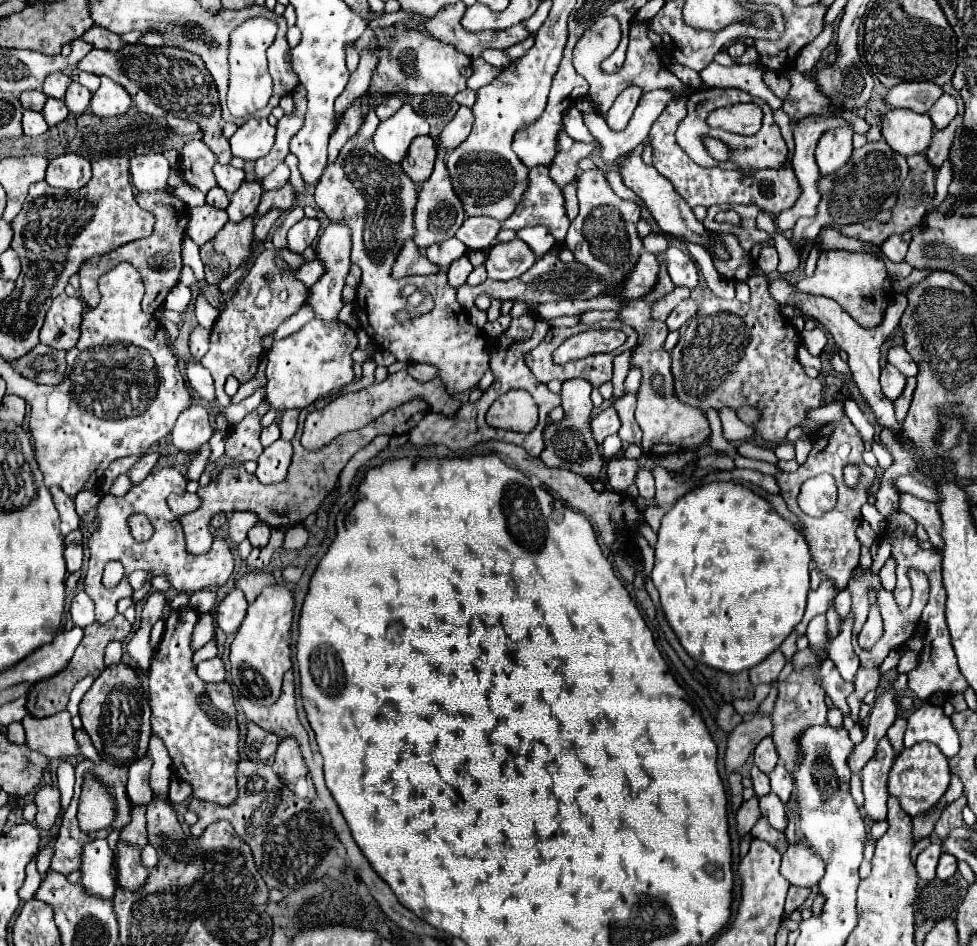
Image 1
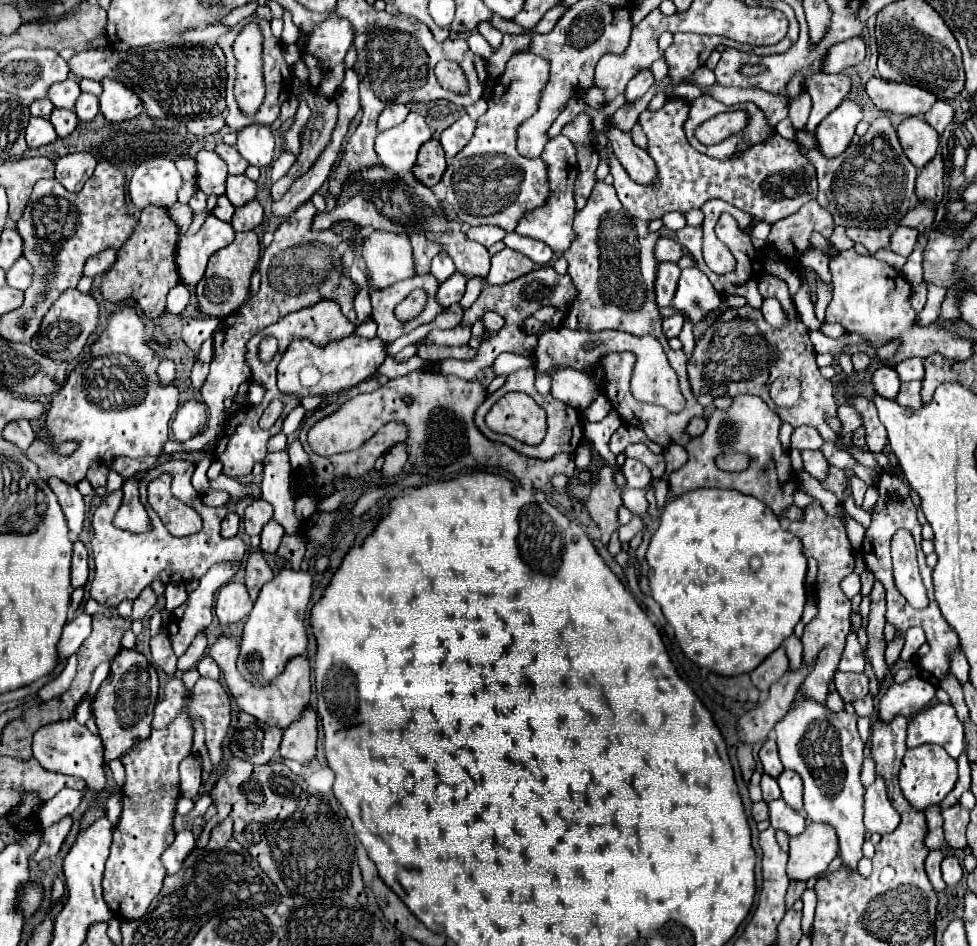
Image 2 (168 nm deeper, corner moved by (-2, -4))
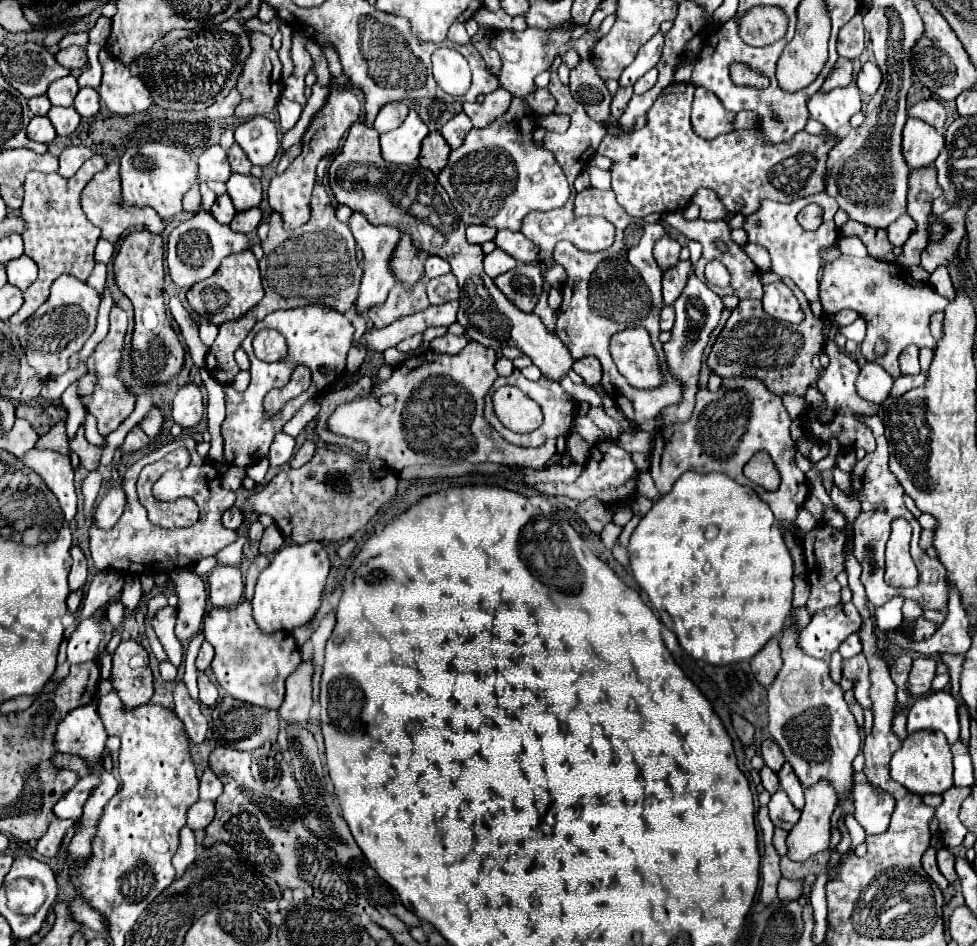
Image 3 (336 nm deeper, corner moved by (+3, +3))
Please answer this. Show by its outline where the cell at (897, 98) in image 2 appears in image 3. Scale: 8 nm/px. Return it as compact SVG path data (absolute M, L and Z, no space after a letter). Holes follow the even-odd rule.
M867 61L867 63L861 67L855 83L857 83L857 87L861 89L861 93L865 93L865 95L877 93L879 85L881 85L881 69L877 67L877 63Z

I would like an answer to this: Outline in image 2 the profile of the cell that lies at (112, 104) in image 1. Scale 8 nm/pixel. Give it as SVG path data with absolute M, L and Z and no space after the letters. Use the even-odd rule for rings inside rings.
M102 80L104 92L100 96L100 112L108 122L124 122L132 120L144 112L144 104L138 94L126 88L118 80Z

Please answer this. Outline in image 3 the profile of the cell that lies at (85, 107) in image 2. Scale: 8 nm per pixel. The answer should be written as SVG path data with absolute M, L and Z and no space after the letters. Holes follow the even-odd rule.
M91 87L79 89L73 107L81 117L93 117L99 111L99 95L97 95L97 91L91 89Z

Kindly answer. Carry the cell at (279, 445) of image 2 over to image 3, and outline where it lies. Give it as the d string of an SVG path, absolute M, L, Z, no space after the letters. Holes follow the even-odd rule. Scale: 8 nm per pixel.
M279 431L273 437L273 443L269 447L269 463L271 467L279 467L283 463L287 463L293 455L293 447L295 447L295 439L283 431Z

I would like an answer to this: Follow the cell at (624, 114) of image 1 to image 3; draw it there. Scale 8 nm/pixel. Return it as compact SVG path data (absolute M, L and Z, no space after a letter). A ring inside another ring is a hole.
M657 33L657 35L653 35L653 37L639 49L633 65L629 65L629 67L623 71L623 75L621 75L621 79L619 79L619 85L621 85L621 87L635 85L635 81L637 81L639 77L643 77L649 69L653 69L653 67L657 65L657 61L661 59L661 49L663 49L663 35Z

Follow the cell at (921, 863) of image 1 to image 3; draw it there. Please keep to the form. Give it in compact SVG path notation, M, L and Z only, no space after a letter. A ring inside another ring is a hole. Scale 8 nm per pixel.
M929 847L929 849L925 851L925 855L923 855L923 869L925 869L925 873L927 873L935 883L937 883L937 887L939 887L939 889L945 889L949 883L947 883L947 879L939 873L939 869L937 869L935 853L937 853L937 849L935 849L935 847Z

